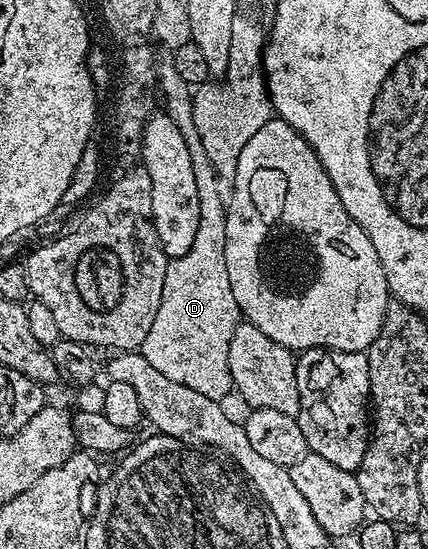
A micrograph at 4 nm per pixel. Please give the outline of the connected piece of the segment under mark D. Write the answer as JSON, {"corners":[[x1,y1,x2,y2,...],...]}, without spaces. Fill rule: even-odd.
{"corners":[[159,48,153,56,153,70,156,87,164,101,164,113,174,121,189,150,194,185,198,185,198,233,194,236,194,245,190,245,190,253,169,259,154,325,150,325,150,333,146,333,146,341,138,351,158,373,170,377,170,381,178,381,178,385,186,385,186,389,194,389,205,397,224,401,234,391,230,377,230,337,234,337,234,329,242,322,242,316,226,270,228,209,225,196,220,196,222,180,200,141,193,115,193,90,176,70,174,51]]}

